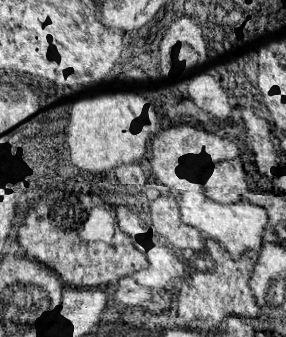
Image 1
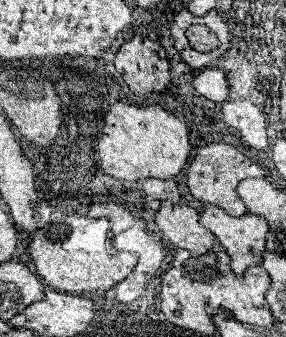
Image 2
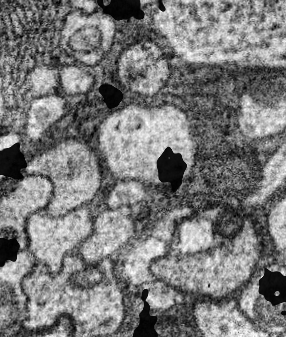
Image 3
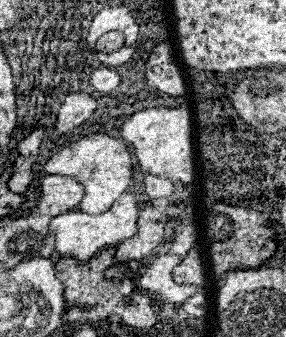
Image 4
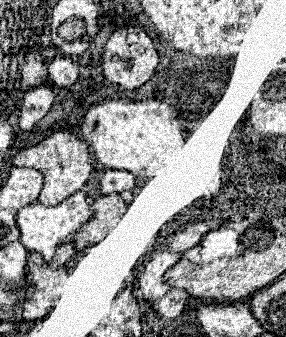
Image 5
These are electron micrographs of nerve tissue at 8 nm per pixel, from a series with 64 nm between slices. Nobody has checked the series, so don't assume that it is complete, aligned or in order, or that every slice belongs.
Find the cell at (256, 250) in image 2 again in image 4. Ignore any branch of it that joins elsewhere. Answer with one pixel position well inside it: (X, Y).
(80, 235)

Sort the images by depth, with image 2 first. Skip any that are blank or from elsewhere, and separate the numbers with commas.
2, 3, 5, 1, 4

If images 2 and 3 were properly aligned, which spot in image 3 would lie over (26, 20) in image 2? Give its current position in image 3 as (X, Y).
(254, 28)

